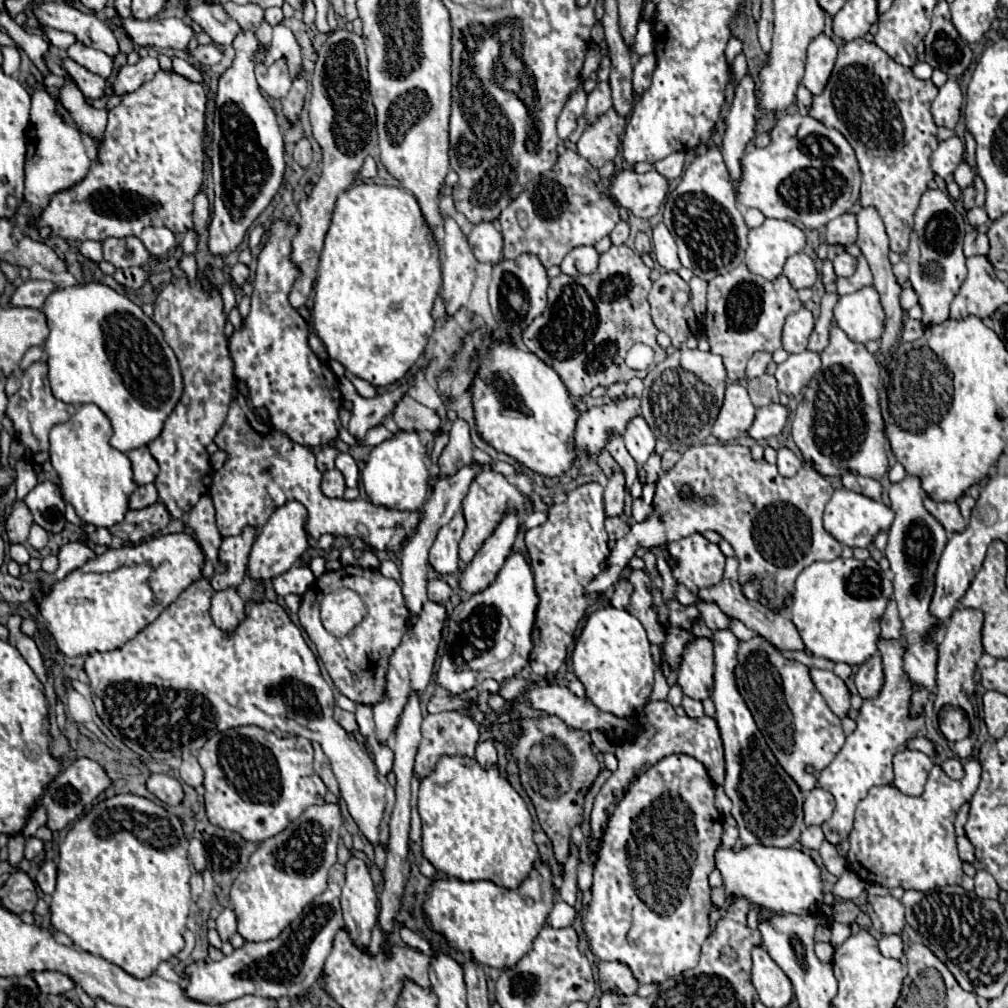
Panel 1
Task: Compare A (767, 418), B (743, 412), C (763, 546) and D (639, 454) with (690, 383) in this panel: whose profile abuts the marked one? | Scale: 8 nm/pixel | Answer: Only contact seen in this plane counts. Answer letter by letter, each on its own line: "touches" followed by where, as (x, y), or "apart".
A: apart
B: touches (720, 407)
C: touches (692, 445)
D: touches (649, 426)

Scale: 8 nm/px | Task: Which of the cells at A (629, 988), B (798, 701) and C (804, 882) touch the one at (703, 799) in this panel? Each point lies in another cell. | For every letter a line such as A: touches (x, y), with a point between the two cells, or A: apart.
A: touches (623, 964)
B: apart
C: touches (714, 855)

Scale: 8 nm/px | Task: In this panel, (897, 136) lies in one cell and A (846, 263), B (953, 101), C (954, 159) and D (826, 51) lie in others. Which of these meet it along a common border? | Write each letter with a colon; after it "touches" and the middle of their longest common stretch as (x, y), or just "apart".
A: apart
B: touches (930, 108)
C: touches (929, 159)
D: touches (830, 74)

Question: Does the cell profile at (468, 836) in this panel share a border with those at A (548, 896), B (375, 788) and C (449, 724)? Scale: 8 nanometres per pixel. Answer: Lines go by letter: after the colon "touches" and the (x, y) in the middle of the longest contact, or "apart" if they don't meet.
A: touches (491, 880)
B: apart
C: touches (443, 755)

